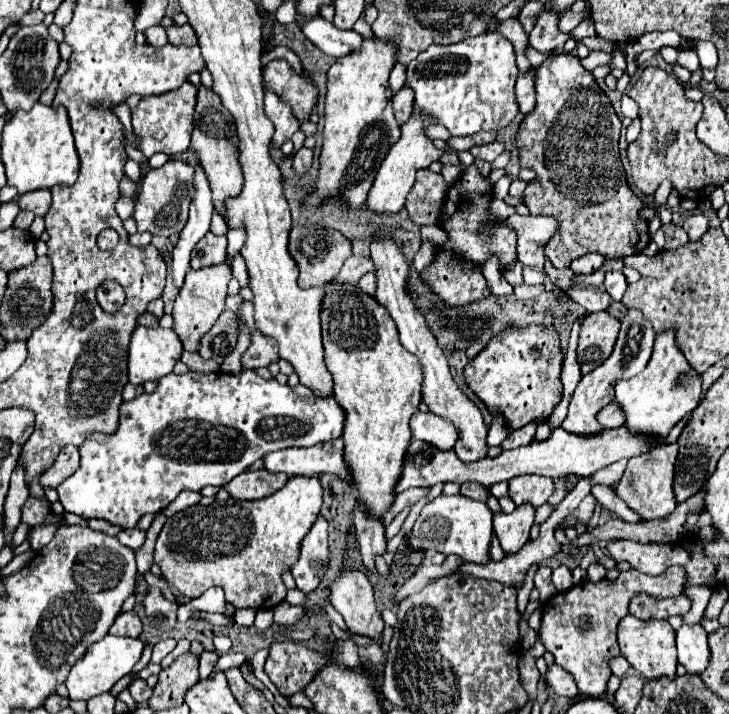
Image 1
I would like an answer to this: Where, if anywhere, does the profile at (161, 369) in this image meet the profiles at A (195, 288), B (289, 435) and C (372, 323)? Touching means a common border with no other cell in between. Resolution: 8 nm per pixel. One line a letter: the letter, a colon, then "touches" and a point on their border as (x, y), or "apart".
A: touches (179, 338)
B: touches (165, 375)
C: apart

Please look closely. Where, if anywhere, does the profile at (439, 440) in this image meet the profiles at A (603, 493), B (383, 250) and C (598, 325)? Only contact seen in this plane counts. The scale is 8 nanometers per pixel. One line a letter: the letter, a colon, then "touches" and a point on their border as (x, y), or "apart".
A: apart
B: touches (451, 424)
C: apart

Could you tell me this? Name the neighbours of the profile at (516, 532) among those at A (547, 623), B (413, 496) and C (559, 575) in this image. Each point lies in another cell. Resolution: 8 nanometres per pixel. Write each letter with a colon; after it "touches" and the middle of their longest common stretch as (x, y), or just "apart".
A: apart
B: apart
C: apart

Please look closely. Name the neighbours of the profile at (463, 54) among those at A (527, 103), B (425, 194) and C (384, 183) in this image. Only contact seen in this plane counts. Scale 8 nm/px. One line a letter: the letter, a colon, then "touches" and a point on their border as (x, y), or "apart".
A: touches (515, 95)
B: apart
C: touches (424, 117)

